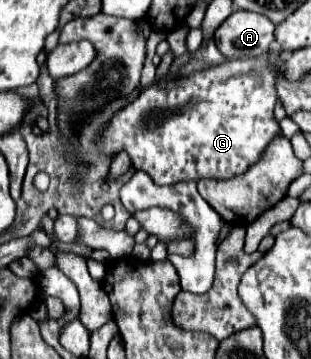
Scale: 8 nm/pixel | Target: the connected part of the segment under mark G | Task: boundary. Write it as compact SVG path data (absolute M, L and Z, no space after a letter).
M273 58L229 60L175 82L167 80L153 84L151 88L139 92L135 100L113 118L103 136L103 148L111 156L119 150L127 150L133 166L151 174L157 184L175 184L181 180L197 182L199 178L229 178L243 174L253 162L257 162L267 142L281 132L273 118L273 106L277 102L273 88L275 66L283 66L283 62Z

